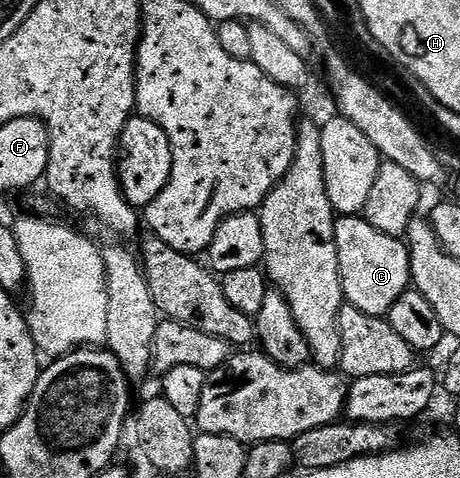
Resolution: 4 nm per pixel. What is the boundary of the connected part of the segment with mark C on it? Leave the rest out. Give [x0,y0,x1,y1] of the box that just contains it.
[336,216,412,318]

